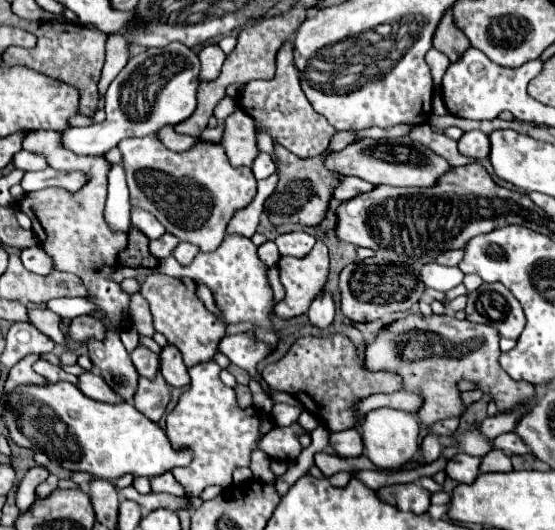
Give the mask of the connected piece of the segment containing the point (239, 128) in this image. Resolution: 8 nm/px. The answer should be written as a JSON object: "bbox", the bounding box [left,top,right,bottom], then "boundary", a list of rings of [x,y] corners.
{"bbox":[222,109,258,167],"boundary":[[[236,109],[226,119],[222,145],[234,167],[254,163],[254,159],[258,155],[256,129],[254,129],[254,121],[252,121],[252,117],[248,117],[248,113],[244,113],[242,109]]]}

